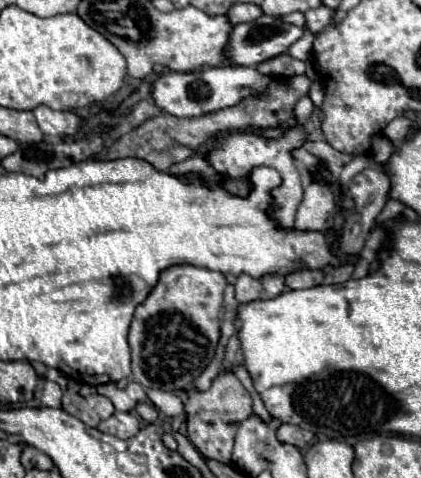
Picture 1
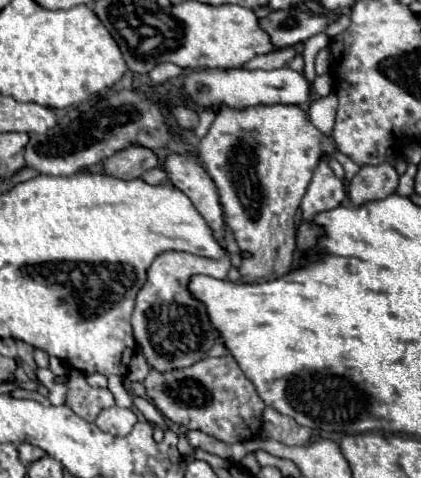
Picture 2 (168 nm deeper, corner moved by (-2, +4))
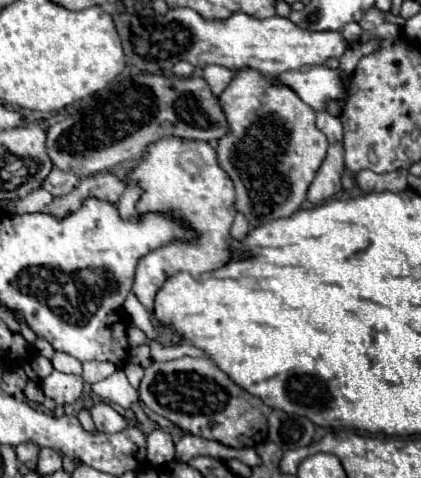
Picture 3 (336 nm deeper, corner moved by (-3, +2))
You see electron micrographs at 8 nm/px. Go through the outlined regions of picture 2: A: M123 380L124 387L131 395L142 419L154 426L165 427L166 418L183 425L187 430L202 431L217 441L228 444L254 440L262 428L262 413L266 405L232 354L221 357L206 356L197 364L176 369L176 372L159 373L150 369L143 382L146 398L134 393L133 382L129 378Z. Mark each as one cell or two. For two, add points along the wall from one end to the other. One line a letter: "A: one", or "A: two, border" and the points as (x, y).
A: two, border (146, 398), (156, 408), (164, 418)

